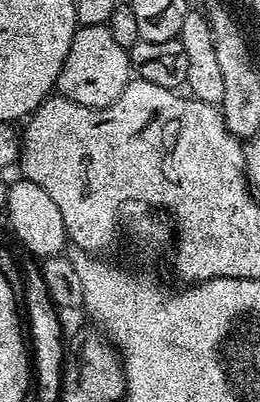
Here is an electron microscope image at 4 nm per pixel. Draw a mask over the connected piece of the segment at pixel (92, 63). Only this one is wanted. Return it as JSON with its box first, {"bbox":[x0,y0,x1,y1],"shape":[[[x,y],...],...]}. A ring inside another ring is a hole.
{"bbox":[55,26,133,110],"shape":[[[79,26],[73,36],[73,44],[69,44],[69,52],[61,64],[59,79],[55,81],[55,90],[62,97],[67,98],[70,102],[76,102],[82,106],[87,106],[90,110],[100,110],[133,81],[131,72],[131,56],[117,40],[113,40],[113,32],[109,32],[105,26]]]}

